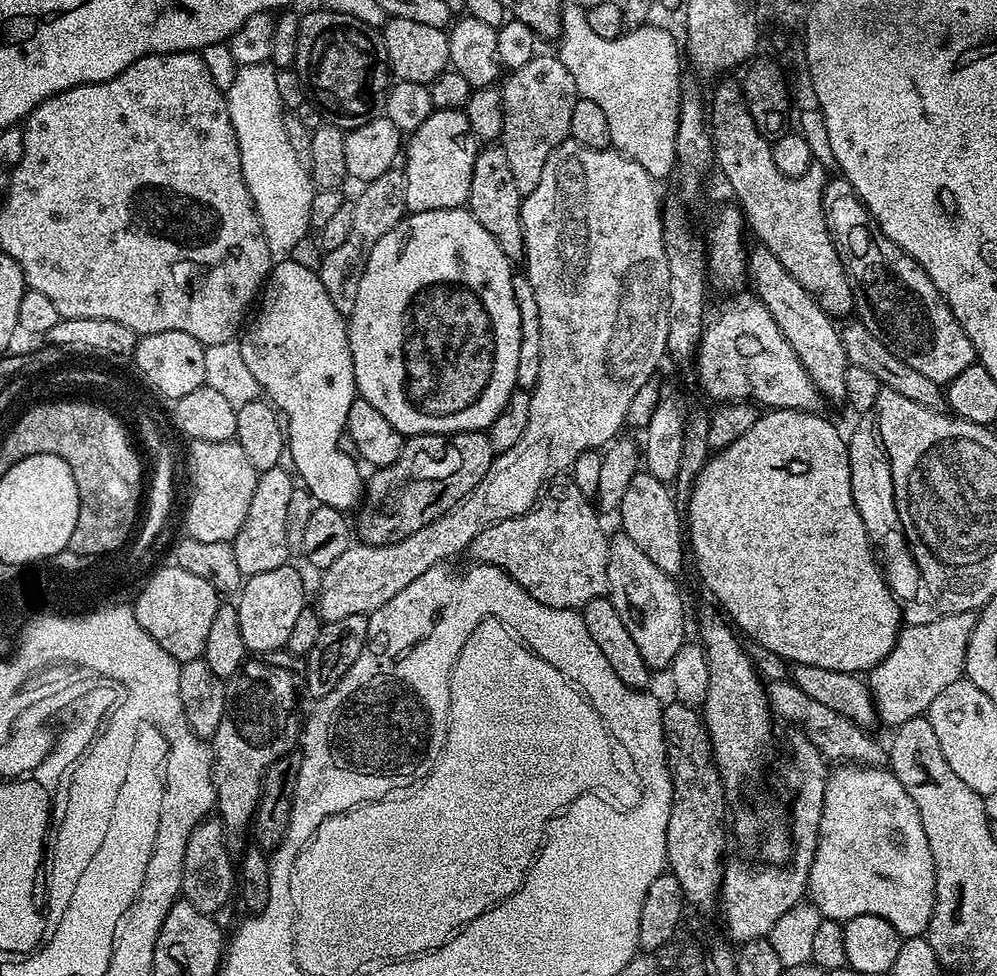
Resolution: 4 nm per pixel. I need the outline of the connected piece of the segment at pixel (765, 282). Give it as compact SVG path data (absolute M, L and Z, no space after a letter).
M762 246L748 252L746 276L750 284L752 280L751 291L766 306L766 310L770 310L770 318L778 322L778 330L782 330L794 354L798 354L798 362L802 362L806 374L810 374L821 397L827 403L829 400L832 404L843 405L846 401L846 370L849 363L837 321L824 312L806 286L797 282L790 275L790 270L786 270L786 266L782 266L782 262L778 262L778 258L774 258L774 254Z

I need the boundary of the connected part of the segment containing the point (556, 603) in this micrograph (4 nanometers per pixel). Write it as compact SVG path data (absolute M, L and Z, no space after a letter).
M570 482L555 484L553 483L539 497L538 503L526 514L506 518L482 530L482 534L474 538L470 556L473 556L471 558L473 561L493 564L495 568L502 569L509 578L518 582L518 586L522 586L531 596L538 598L542 606L580 610L586 602L607 593L609 537L606 532L604 536L604 528L600 525L599 518L596 517L597 509L593 501L584 496L582 490L578 490L578 486Z

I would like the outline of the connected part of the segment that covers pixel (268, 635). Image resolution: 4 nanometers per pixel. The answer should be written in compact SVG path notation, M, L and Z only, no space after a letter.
M287 563L278 570L266 570L266 574L254 574L243 581L238 592L240 600L237 599L235 605L238 610L238 627L242 630L242 642L249 653L272 654L268 652L276 652L279 648L283 649L294 630L294 622L306 607L304 580L300 577L299 570L292 567L291 563Z

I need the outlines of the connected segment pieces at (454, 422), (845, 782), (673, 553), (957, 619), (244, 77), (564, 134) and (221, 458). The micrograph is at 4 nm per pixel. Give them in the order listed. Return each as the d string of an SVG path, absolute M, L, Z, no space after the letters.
M467 207L405 215L389 232L382 234L374 250L370 250L362 273L362 282L358 282L358 302L354 302L352 315L347 317L350 354L354 358L354 378L359 399L370 402L370 406L379 410L385 416L386 422L390 422L390 426L394 426L394 430L398 430L401 436L407 438L431 432L487 430L506 406L510 394L517 391L518 342L522 338L522 330L518 322L518 302L514 302L514 269L511 267L513 265L498 246L498 242L494 242L494 238L490 238L490 234L486 234L486 230L478 226Z
M844 762L829 771L822 802L822 818L818 826L818 844L814 850L814 862L810 866L806 896L825 920L843 922L858 918L858 914L878 914L878 918L886 918L886 922L898 930L901 938L920 938L927 933L936 897L934 854L930 854L930 842L926 842L926 830L922 830L922 818L918 818L918 806L914 806L914 798L906 794L906 786L902 786L902 782L898 782L898 778L887 767L864 767Z
M647 470L636 472L634 478L630 478L630 486L626 486L626 494L622 494L619 516L619 527L636 543L638 550L642 550L642 554L646 554L646 558L650 558L650 562L654 562L654 566L658 566L658 570L662 570L667 576L679 577L679 572L684 568L684 556L686 560L686 532L682 527L681 509L676 508L669 485L654 478Z
M945 612L937 620L901 627L890 654L886 654L886 658L882 658L882 662L878 662L878 666L874 666L866 676L881 721L895 726L925 715L930 702L934 702L946 686L962 679L966 650L976 618L976 612Z
M271 63L237 67L234 82L226 90L230 122L238 138L242 158L242 178L250 190L250 198L260 219L260 229L273 257L289 255L299 241L310 232L310 202L314 185L309 169L298 158L286 138L286 109L278 98L277 69Z
M536 54L524 66L507 73L508 81L502 84L502 110L504 129L499 143L506 150L514 182L518 185L521 197L529 196L542 178L542 166L546 158L570 136L570 118L574 118L577 102L574 77L570 70L562 66L559 55L542 56Z
M235 439L226 442L194 440L187 446L192 497L184 512L183 531L198 538L198 542L231 542L238 530L242 530L242 522L246 522L246 510L250 510L250 498L254 498L257 470L250 466L250 458L246 458Z

